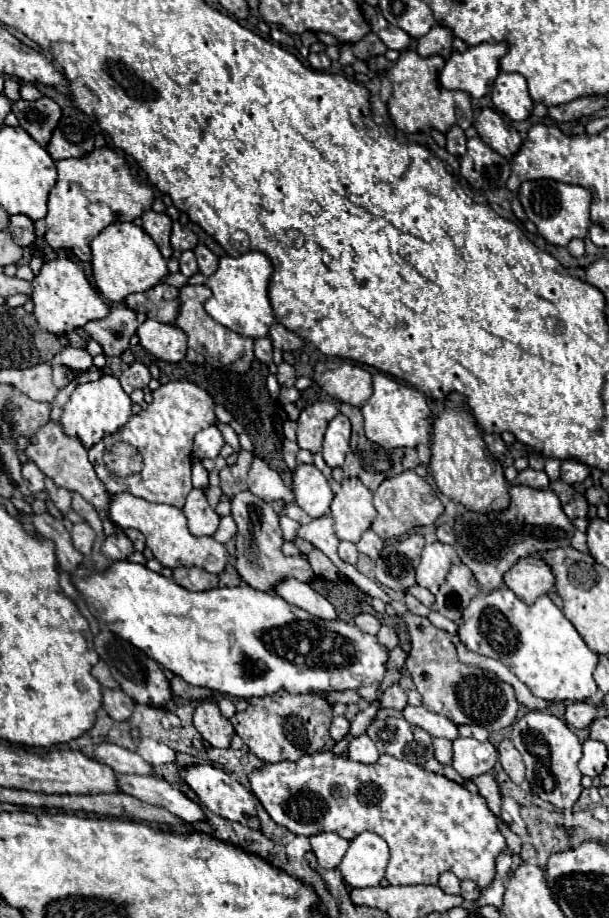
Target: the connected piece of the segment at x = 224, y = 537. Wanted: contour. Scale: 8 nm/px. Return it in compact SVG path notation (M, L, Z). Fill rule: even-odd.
M225 516L225 518L221 520L221 524L219 524L219 528L217 528L217 532L213 534L213 538L215 538L217 542L221 542L221 544L225 544L227 540L231 540L231 538L235 536L235 532L237 532L237 526L235 526L235 522L233 522L233 518L231 518L231 516Z

